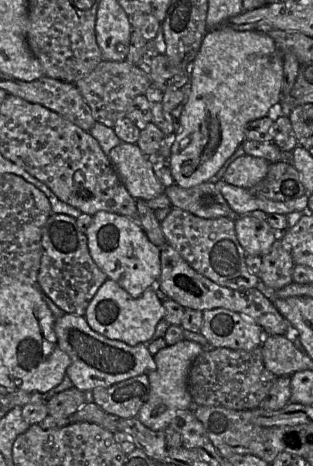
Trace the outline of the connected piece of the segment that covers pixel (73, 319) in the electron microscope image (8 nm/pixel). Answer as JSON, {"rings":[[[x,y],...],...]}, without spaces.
{"rings":[[[65,313],[62,317],[56,318],[54,330],[59,347],[70,358],[66,375],[73,387],[83,392],[90,392],[97,387],[110,387],[156,370],[154,357],[144,344],[129,346],[121,341],[109,339],[92,330],[84,316]]]}

